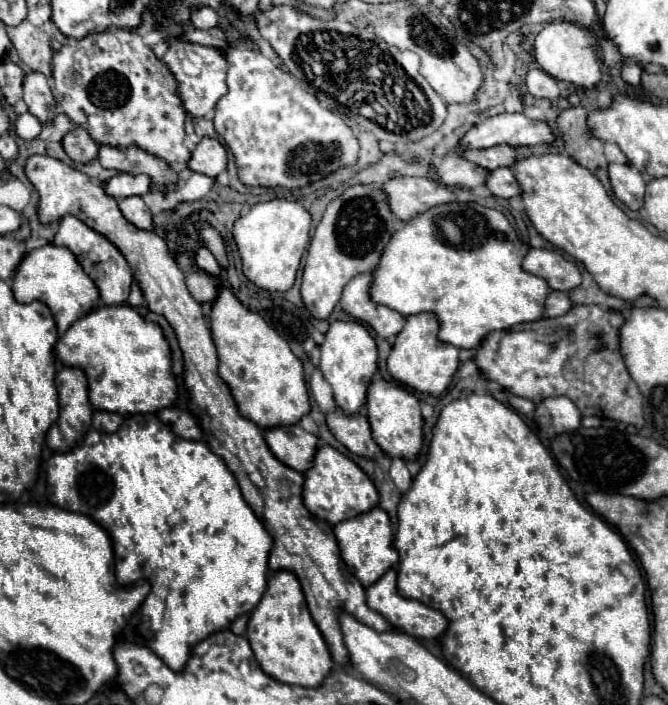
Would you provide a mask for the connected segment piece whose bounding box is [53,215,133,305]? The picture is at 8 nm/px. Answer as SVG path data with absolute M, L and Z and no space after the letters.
M65 215L59 221L59 229L55 233L53 239L55 245L59 247L67 247L69 251L73 251L73 255L79 259L79 263L83 265L83 269L87 271L87 275L95 281L95 285L99 287L101 293L101 301L105 305L121 305L127 301L129 297L129 289L131 289L131 279L133 279L133 271L129 267L129 263L125 261L125 257L121 255L121 251L101 233L93 231L91 227L87 227L83 221L79 221L73 215Z

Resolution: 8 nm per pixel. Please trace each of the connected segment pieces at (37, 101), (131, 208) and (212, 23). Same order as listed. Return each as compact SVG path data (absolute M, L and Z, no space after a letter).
M29 71L23 77L23 101L29 107L29 113L39 117L43 123L49 123L55 117L57 103L53 99L49 81L39 71Z
M125 197L119 199L119 209L125 215L127 221L131 221L135 227L139 229L151 229L153 223L153 215L151 209L145 205L145 201L141 197Z
M201 7L201 9L193 11L193 25L197 29L205 29L207 31L207 29L213 29L217 25L227 25L227 21L217 11L213 11L209 7Z

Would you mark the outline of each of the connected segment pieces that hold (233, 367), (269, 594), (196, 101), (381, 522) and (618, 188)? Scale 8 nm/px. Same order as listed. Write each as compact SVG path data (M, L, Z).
M223 289L213 301L211 333L219 353L219 375L231 387L239 413L245 419L257 423L261 429L275 429L295 425L311 411L303 363L261 315L247 311L239 303L231 289Z
M275 571L269 577L263 599L251 611L247 623L247 639L261 669L281 683L317 687L333 667L327 643L309 615L301 583L291 571Z
M171 37L171 47L165 53L163 63L175 75L177 91L183 99L183 105L193 117L205 117L227 91L227 83L225 83L227 61L225 61L225 53L221 49L183 43L177 37Z
M379 507L371 509L369 513L357 515L353 519L341 521L335 525L335 535L337 535L337 545L341 547L341 557L345 559L345 565L357 581L361 581L363 587L371 587L389 567L397 567L397 551L393 547L393 531L391 531L391 521L387 513Z
M609 163L609 179L617 199L621 199L629 209L637 211L643 205L645 181L643 175L631 165Z

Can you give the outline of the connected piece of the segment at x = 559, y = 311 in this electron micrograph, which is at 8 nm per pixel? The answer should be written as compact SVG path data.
M551 291L547 297L547 303L545 303L545 313L547 313L547 317L559 317L559 315L565 315L571 307L573 307L573 303L567 293Z

